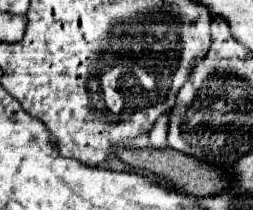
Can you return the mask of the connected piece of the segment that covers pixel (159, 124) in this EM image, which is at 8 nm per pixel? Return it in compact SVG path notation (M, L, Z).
M160 115L160 117L154 121L154 125L152 125L150 133L148 133L150 145L156 147L156 149L168 147L168 145L166 145L166 135L168 135L168 117L166 117L166 115Z

